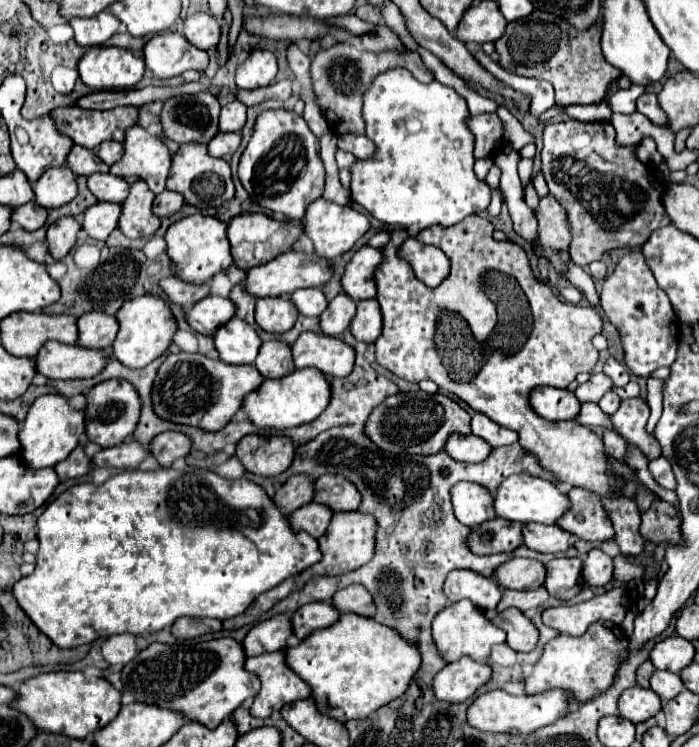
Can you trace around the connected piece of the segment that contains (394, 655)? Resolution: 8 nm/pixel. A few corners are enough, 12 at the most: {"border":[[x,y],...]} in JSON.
{"border":[[340,614],[286,666],[342,724],[402,696],[412,644]]}

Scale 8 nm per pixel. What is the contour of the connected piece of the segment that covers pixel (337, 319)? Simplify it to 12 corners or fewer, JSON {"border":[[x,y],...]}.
{"border":[[340,292],[320,314],[326,336],[342,334],[356,302]]}

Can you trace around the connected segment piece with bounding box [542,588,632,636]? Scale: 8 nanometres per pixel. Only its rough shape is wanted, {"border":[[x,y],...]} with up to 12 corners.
{"border":[[612,588],[576,606],[546,608],[542,622],[582,636],[598,620],[622,624],[632,600]]}

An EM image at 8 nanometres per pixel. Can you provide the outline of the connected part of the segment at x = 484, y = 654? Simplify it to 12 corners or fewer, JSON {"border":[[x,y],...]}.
{"border":[[470,600],[444,608],[432,638],[444,662],[484,662],[506,640]]}

